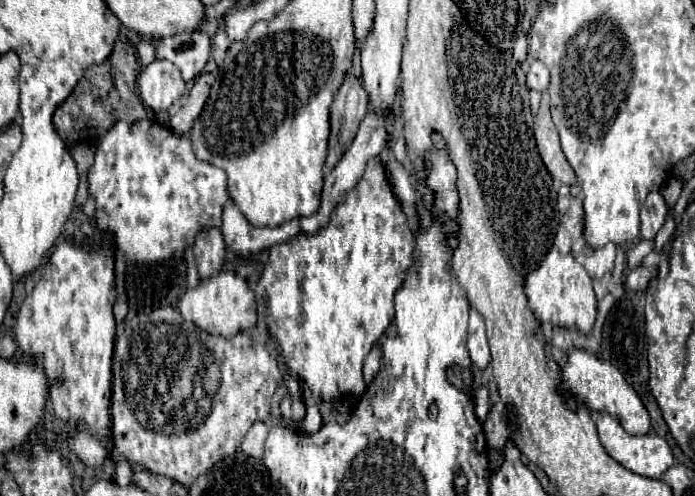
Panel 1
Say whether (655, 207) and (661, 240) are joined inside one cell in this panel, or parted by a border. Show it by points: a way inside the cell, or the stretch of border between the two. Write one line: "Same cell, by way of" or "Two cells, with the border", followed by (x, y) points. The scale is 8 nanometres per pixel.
Two cells, with the border (654, 239), (659, 230), (661, 229), (661, 227), (664, 225), (664, 222), (666, 221), (666, 216), (668, 214), (669, 207)

